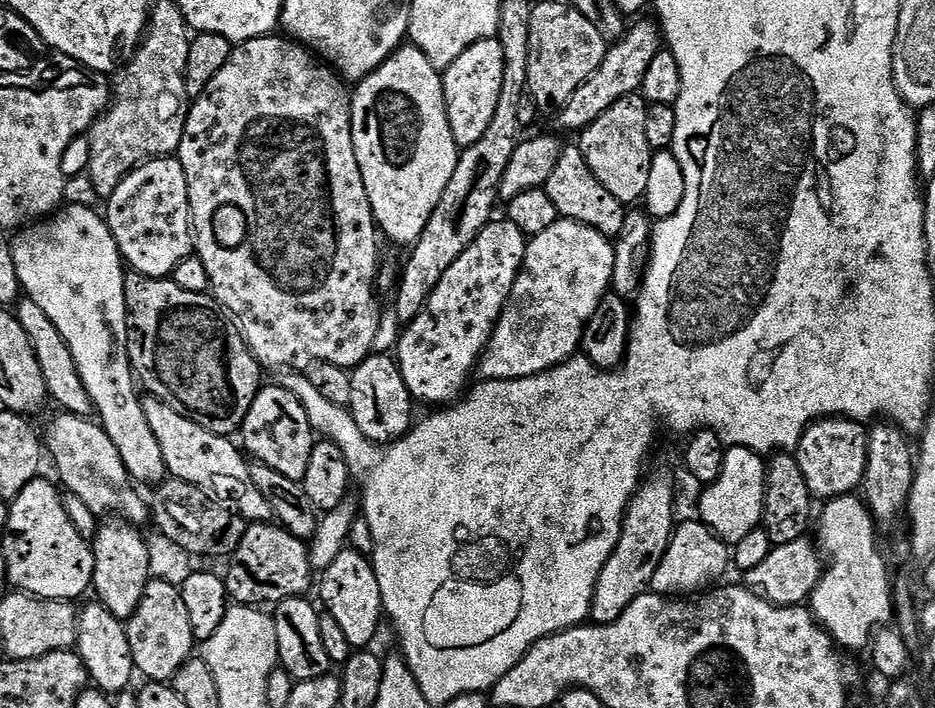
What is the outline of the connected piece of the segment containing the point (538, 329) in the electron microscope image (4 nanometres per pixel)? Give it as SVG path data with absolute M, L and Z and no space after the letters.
M557 218L554 226L550 226L550 230L542 230L542 234L531 237L528 240L528 249L524 255L524 264L520 267L518 278L514 282L514 286L510 290L510 298L506 302L506 306L502 310L502 314L498 318L496 328L492 332L492 336L488 339L488 346L484 350L483 356L480 358L478 365L479 375L484 375L488 380L504 380L511 382L514 378L526 378L533 376L539 372L545 372L551 368L557 368L562 362L572 359L581 351L584 343L584 328L590 322L590 318L594 314L594 310L598 310L598 306L602 302L602 298L609 295L612 287L612 275L614 274L614 258L616 250L613 241L609 237L603 236L598 230L594 230L585 224L579 224L573 220L565 220Z

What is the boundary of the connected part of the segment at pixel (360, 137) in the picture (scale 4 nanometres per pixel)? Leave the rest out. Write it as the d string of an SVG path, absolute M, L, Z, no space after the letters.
M401 46L378 70L374 70L355 85L352 92L352 137L358 170L366 182L376 227L396 244L412 246L419 239L434 208L438 206L447 183L458 166L461 145L450 130L450 118L444 101L444 81L441 73L430 66L430 58L415 46Z

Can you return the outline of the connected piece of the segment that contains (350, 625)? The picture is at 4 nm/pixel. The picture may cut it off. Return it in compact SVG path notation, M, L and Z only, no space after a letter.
M349 546L334 558L334 562L330 562L328 568L323 569L321 576L324 577L321 580L319 577L318 592L320 588L319 603L322 608L324 603L323 611L338 621L338 626L346 633L346 642L350 642L353 650L367 649L380 628L380 616L382 620L385 615L382 590L371 559Z

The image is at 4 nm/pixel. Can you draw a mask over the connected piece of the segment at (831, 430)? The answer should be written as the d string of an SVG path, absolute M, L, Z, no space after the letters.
M843 418L818 420L802 434L800 445L795 448L794 455L798 466L802 466L802 478L806 478L806 486L810 486L817 501L836 500L840 496L855 493L863 485L868 461L868 434L869 429L861 421Z

